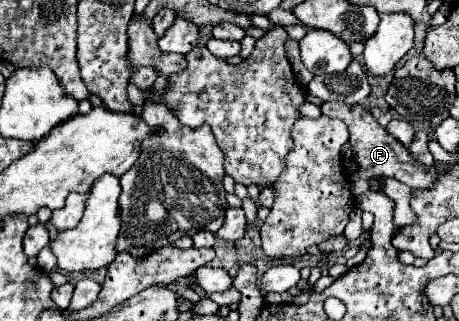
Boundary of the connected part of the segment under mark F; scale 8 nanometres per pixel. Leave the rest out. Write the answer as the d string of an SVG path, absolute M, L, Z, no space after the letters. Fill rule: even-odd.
M324 102L322 114L328 118L338 118L338 120L346 122L346 126L350 130L350 144L354 150L354 162L358 164L358 172L352 178L352 194L354 196L360 196L366 192L370 176L390 176L390 178L404 182L410 188L428 188L432 184L432 180L436 178L436 170L430 166L420 166L420 162L416 162L408 154L408 150L394 136L390 136L372 118L372 114L364 106L344 106L344 102L328 102L328 104Z

